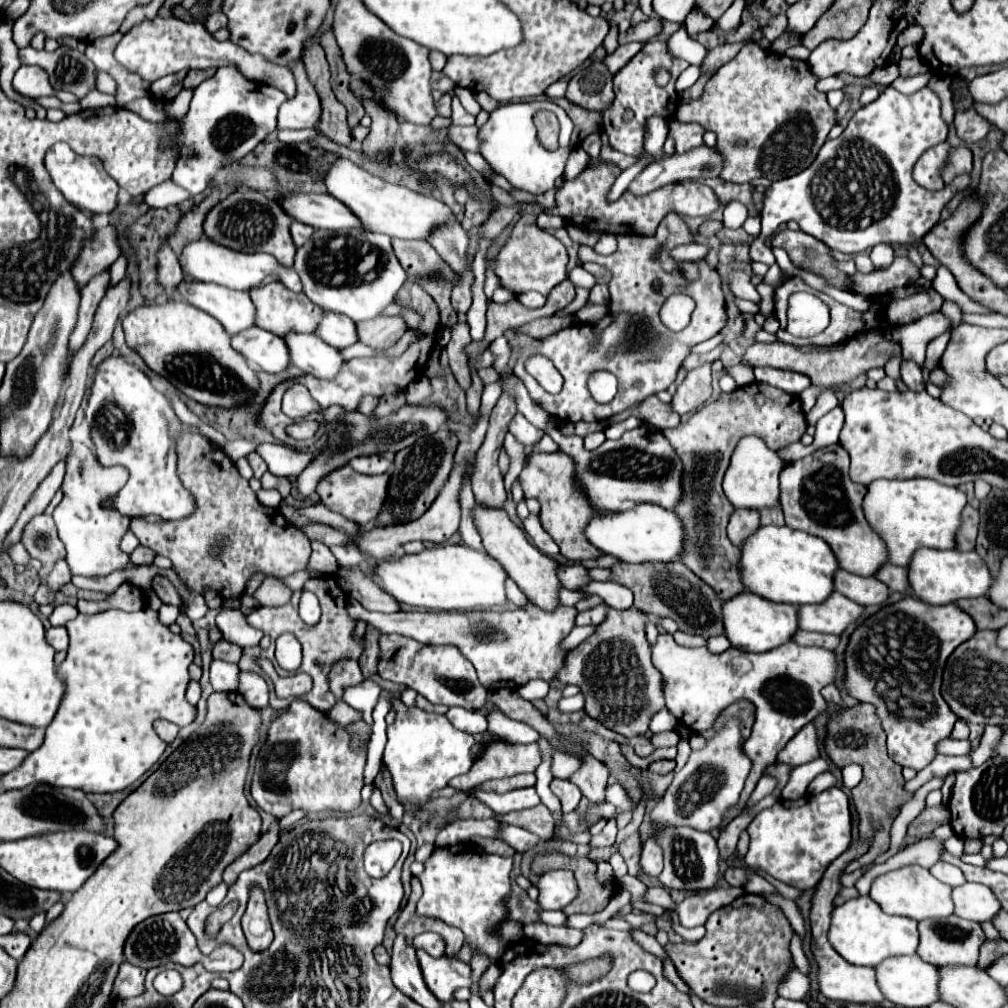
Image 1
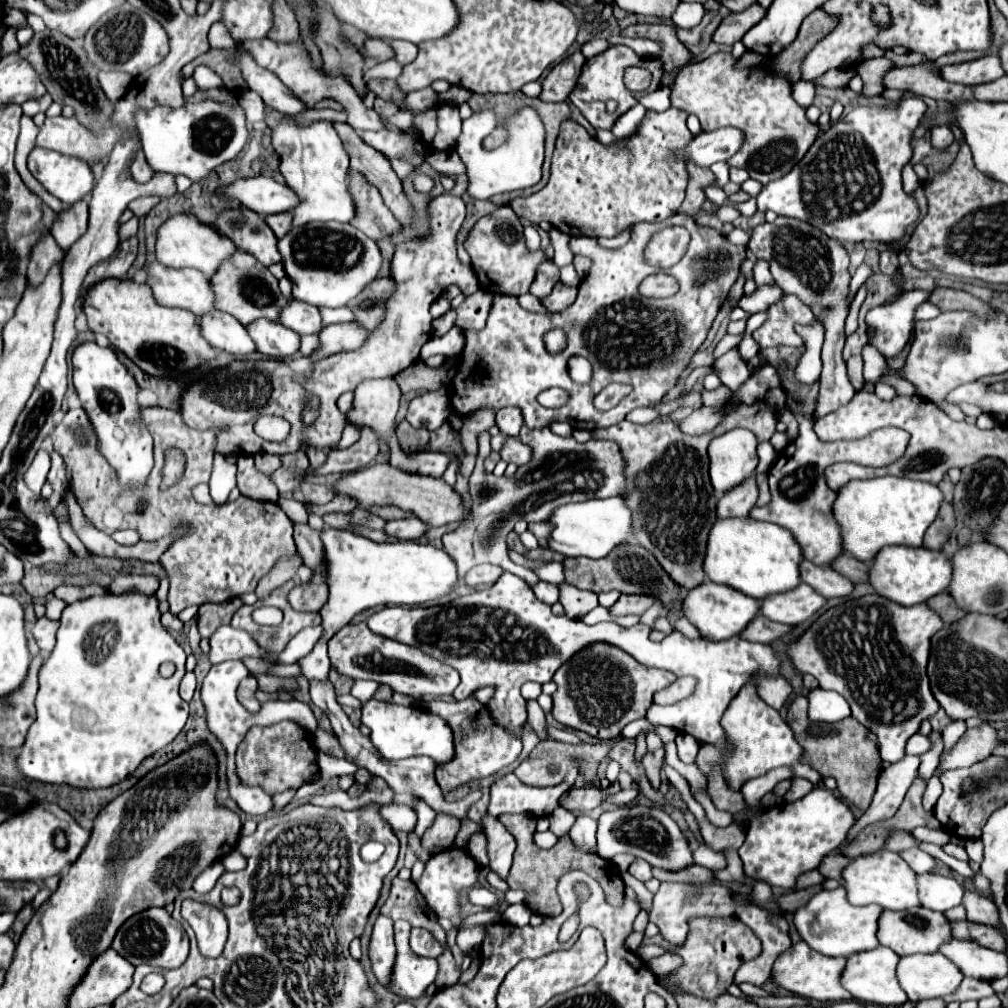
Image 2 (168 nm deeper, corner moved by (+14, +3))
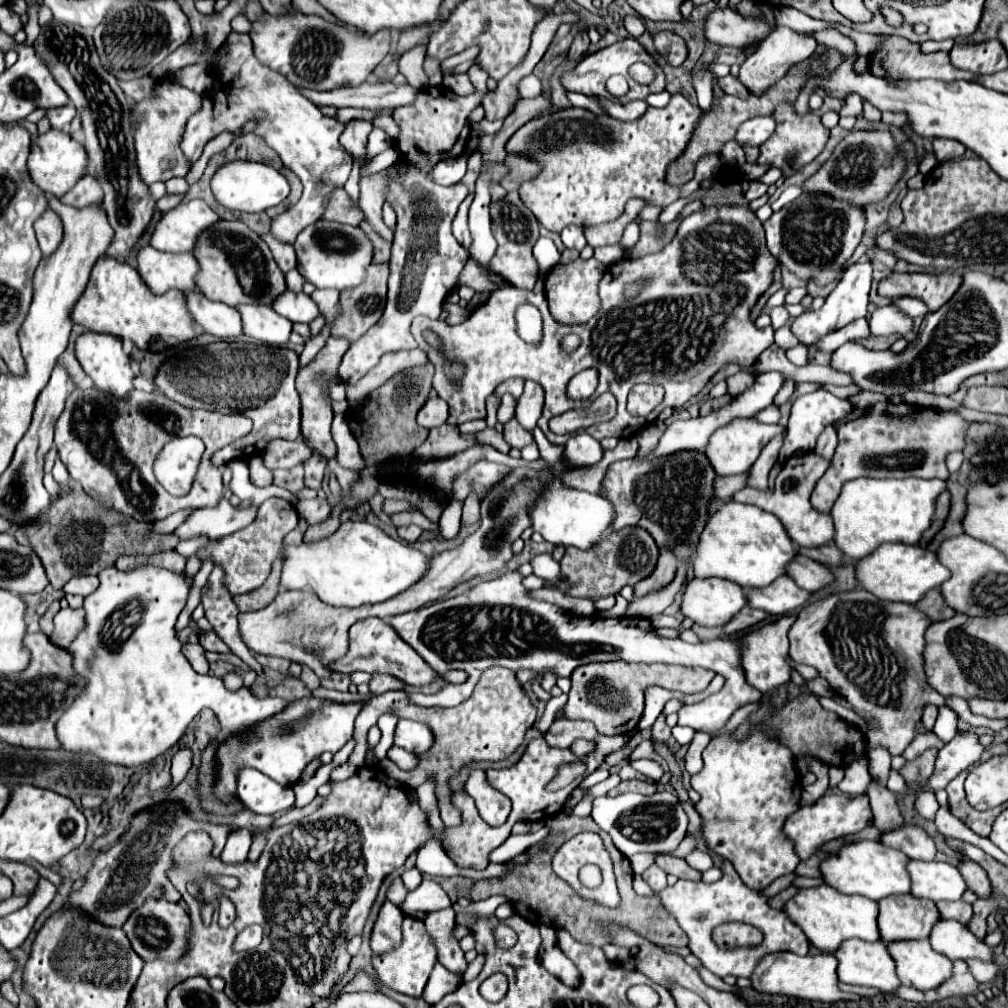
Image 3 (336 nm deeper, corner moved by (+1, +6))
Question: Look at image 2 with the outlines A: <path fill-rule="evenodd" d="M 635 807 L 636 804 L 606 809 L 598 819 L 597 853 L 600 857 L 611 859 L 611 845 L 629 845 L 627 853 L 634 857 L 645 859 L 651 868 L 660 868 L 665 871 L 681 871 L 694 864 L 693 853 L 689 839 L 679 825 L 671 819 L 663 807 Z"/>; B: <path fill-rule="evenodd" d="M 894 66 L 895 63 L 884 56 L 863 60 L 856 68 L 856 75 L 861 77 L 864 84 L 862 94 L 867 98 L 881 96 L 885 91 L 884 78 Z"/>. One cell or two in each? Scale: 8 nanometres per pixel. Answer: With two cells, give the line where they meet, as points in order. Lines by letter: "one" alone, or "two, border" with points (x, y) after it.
A: one
B: one

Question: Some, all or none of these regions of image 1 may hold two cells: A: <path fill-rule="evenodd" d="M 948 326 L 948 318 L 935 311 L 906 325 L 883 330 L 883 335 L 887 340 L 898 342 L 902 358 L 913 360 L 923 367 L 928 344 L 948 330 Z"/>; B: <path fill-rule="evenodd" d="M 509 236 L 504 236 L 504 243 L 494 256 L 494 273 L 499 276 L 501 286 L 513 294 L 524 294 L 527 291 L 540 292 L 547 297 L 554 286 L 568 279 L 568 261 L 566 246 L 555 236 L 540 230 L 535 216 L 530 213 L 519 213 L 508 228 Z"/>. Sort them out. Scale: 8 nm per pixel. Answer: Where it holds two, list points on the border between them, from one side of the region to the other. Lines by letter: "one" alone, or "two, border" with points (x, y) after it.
A: one
B: one

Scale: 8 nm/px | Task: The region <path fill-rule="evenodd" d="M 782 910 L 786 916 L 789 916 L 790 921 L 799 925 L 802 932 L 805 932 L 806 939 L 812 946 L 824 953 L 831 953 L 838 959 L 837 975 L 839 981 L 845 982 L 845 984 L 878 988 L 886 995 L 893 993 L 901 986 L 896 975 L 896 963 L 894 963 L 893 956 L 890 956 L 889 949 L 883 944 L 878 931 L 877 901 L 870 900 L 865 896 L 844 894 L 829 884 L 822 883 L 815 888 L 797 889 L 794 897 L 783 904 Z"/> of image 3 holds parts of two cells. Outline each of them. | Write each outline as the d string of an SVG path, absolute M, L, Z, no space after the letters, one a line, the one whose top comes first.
M822 883L815 888L797 889L794 897L783 904L786 916L799 925L806 939L819 951L831 953L837 951L845 940L858 938L866 942L881 941L878 931L878 904L865 896L844 894Z
M858 938L848 939L831 954L838 959L837 975L839 981L845 982L845 984L878 988L886 995L893 993L901 986L896 975L896 963L882 940L866 942Z

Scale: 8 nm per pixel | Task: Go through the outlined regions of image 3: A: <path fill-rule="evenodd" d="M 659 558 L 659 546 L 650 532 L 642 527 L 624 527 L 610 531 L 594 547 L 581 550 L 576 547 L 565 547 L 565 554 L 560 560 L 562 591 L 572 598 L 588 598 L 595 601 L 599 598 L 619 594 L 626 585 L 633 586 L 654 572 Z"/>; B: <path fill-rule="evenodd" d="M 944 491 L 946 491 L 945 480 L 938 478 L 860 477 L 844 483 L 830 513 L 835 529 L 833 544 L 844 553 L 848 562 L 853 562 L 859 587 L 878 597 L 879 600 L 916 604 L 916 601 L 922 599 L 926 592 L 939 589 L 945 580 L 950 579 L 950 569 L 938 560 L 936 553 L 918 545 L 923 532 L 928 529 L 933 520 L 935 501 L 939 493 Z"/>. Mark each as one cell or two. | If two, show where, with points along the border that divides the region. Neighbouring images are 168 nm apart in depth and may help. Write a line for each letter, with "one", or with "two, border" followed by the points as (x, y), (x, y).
A: one
B: two, border (917, 545), (884, 542), (871, 553), (853, 562)

